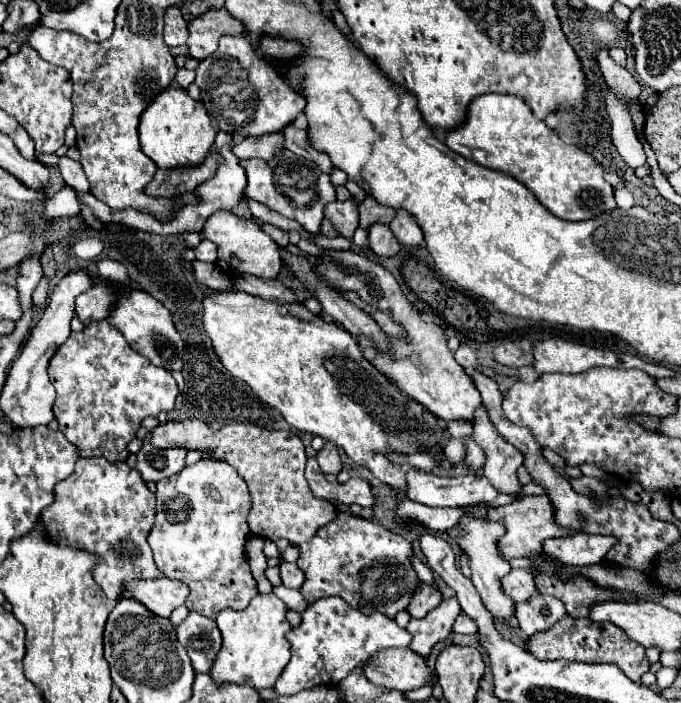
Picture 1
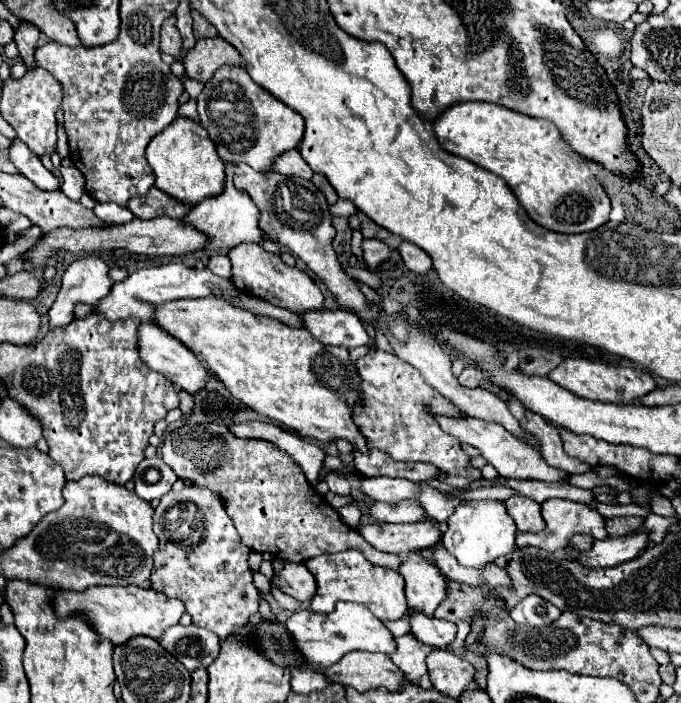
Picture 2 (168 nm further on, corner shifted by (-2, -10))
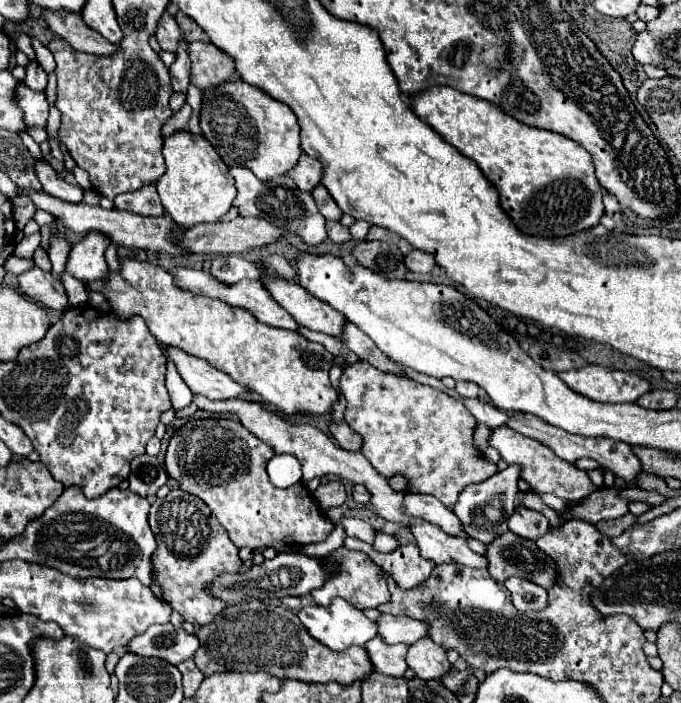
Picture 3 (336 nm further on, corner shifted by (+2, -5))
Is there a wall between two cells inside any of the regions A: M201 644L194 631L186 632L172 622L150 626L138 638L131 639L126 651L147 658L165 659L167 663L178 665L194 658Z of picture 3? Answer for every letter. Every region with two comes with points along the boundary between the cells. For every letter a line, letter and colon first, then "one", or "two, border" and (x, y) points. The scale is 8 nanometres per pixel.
A: one

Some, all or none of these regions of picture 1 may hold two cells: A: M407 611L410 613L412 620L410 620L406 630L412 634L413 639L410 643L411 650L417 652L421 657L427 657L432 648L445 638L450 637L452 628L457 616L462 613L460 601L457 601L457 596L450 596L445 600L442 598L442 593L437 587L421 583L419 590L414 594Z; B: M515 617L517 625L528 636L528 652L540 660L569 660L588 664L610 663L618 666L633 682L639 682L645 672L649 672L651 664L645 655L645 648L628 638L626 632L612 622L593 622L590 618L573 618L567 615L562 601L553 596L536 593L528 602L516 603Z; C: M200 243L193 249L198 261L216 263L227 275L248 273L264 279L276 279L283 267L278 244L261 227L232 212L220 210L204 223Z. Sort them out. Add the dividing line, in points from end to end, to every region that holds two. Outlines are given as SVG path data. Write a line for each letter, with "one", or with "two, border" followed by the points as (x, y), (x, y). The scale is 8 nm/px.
A: two, border (442, 598), (423, 617), (412, 619)
B: two, border (566, 615), (560, 617), (547, 630), (538, 632), (528, 638)
C: two, border (202, 237), (206, 237), (215, 245), (215, 262)

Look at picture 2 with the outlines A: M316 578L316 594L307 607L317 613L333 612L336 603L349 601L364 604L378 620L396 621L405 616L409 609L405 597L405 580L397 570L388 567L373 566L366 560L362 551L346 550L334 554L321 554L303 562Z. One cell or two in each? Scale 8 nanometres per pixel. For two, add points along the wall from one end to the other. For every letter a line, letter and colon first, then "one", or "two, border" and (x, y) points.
A: one

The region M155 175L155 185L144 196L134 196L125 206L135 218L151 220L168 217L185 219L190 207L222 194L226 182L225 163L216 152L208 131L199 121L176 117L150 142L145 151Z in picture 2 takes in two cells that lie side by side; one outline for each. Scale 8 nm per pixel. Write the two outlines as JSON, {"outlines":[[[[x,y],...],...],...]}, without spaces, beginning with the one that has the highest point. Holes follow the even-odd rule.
{"outlines":[[[[176,117],[163,132],[151,140],[145,156],[154,171],[156,188],[179,204],[193,207],[202,200],[222,194],[224,190],[225,163],[218,156],[208,131],[200,126],[198,120]]],[[[156,185],[150,188],[144,196],[134,196],[134,199],[130,199],[125,208],[132,212],[135,218],[141,220],[161,217],[185,219],[190,212],[189,205],[177,203],[174,198],[156,188]]]]}

